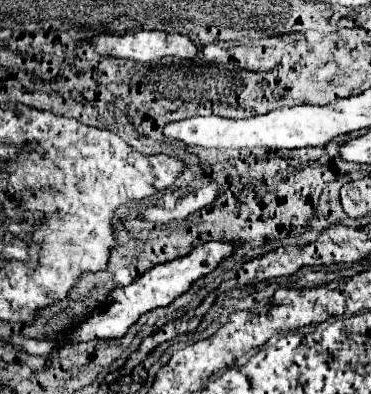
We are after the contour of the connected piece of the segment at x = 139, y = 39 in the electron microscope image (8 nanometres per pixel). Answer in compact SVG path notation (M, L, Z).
M139 31L133 35L99 35L93 39L93 47L99 53L133 59L133 61L155 61L165 55L193 59L197 47L185 35L171 35L163 31Z

